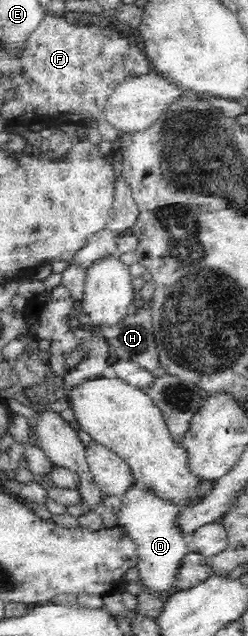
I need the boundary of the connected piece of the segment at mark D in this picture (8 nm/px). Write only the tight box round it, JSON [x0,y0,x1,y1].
[117,482,189,595]

